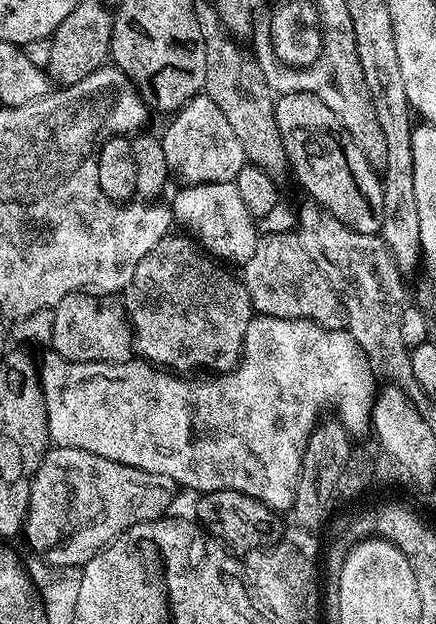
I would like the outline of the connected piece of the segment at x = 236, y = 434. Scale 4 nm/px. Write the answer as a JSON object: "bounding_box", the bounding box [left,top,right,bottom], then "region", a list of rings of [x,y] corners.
{"bounding_box":[41,315,377,514],"region":[[[256,315],[249,322],[247,329],[245,330],[245,338],[243,339],[243,347],[241,349],[241,355],[239,357],[239,363],[234,368],[222,373],[212,375],[212,380],[187,380],[191,378],[184,378],[182,375],[176,374],[171,370],[164,370],[142,358],[132,358],[121,362],[120,364],[110,364],[109,362],[73,362],[72,360],[66,360],[61,358],[61,354],[57,354],[54,350],[47,350],[44,354],[43,360],[41,356],[41,383],[43,386],[43,401],[45,402],[45,414],[47,415],[47,425],[49,426],[49,434],[51,435],[51,444],[61,448],[76,448],[77,450],[85,450],[89,454],[97,454],[101,458],[109,458],[113,462],[121,462],[125,466],[133,466],[134,468],[140,468],[141,470],[149,470],[149,474],[165,474],[169,478],[173,478],[176,485],[182,486],[183,484],[187,488],[192,488],[195,494],[202,494],[205,492],[212,492],[213,490],[237,490],[238,492],[244,492],[249,494],[253,498],[257,498],[261,502],[265,502],[267,506],[273,509],[277,514],[284,514],[283,512],[290,513],[295,507],[295,495],[297,494],[297,482],[299,481],[299,470],[303,467],[303,456],[307,453],[307,443],[311,437],[311,432],[315,428],[315,425],[320,423],[321,415],[319,412],[323,412],[326,408],[335,407],[334,415],[343,423],[344,428],[352,437],[363,436],[366,432],[372,431],[371,427],[371,408],[374,406],[377,399],[377,387],[375,388],[375,382],[377,383],[377,376],[372,371],[370,360],[365,357],[362,349],[359,348],[357,341],[352,338],[349,331],[343,328],[326,328],[324,324],[318,324],[315,320],[304,320],[301,316],[260,316]]]}

